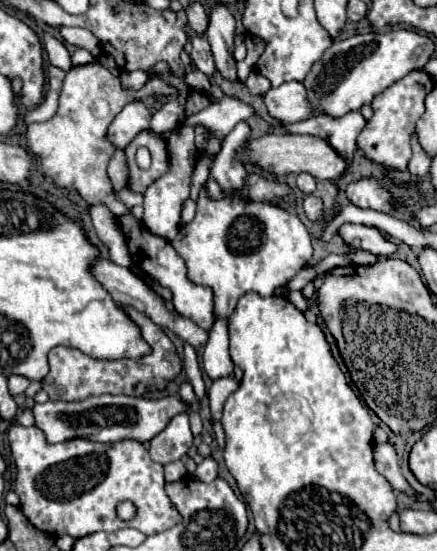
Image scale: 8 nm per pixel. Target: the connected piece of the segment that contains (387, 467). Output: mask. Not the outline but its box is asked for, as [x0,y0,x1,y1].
[374,444,418,500]

